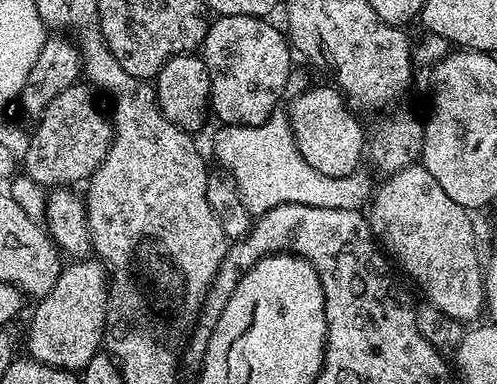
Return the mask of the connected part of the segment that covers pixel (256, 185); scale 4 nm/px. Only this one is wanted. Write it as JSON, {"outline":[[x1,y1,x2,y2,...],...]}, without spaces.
{"outline":[[277,112,257,126,225,126,219,127,220,131,212,138,212,150,221,167,227,170,238,188,238,196,242,196,242,204,246,204,248,213,259,216,270,208,278,208,278,204,300,204,310,208,346,208,347,210,360,210,369,201,374,186,368,183,364,172,351,174,349,178,342,176,325,176,306,164,302,160,302,152,298,152,298,144,292,135,292,127,288,125,288,115]]}

